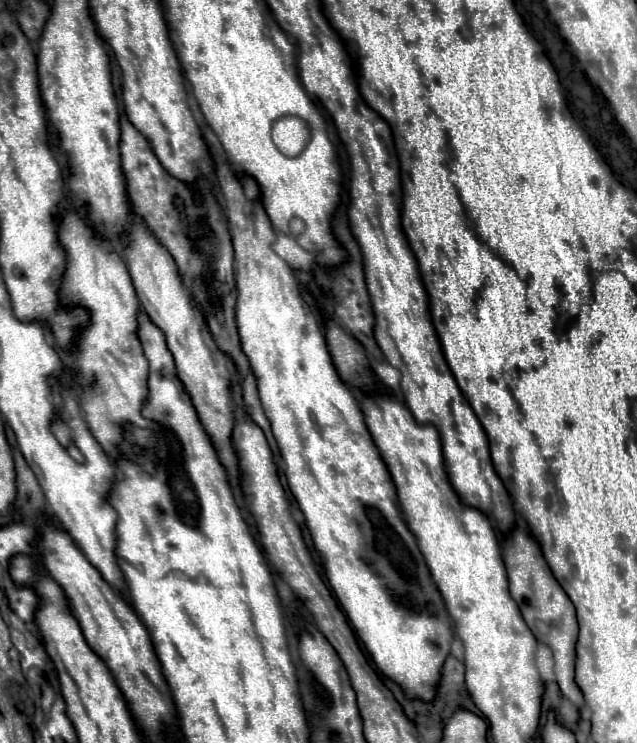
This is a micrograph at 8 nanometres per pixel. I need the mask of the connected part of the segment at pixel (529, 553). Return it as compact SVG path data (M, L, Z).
M515 529L507 541L503 541L503 559L509 577L511 597L521 609L521 615L539 643L547 645L553 651L555 661L555 681L561 693L575 705L581 713L583 709L583 695L575 685L575 643L577 643L577 621L575 621L575 607L567 593L561 589L557 579L553 577L537 541L523 529Z

